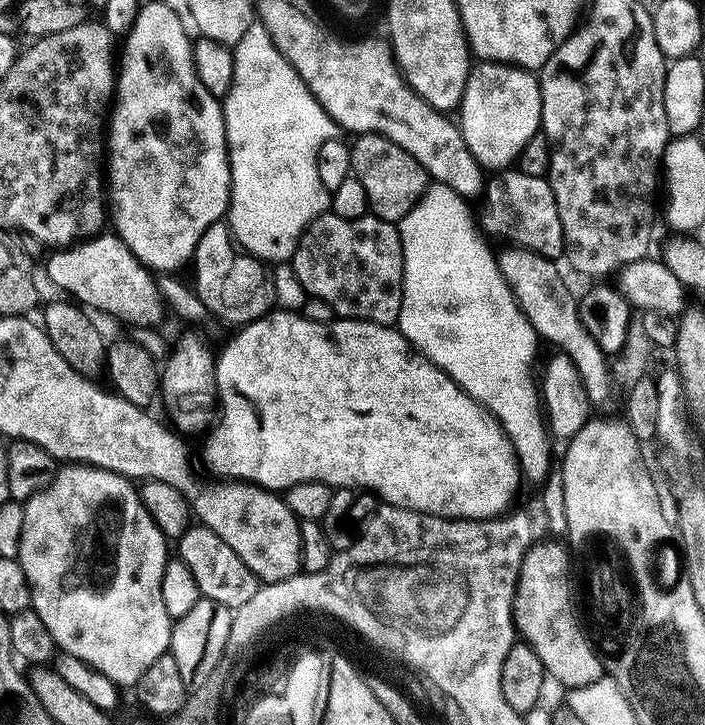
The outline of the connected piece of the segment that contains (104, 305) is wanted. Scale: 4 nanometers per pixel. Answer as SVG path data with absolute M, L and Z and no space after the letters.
M104 235L84 238L53 251L56 253L48 260L49 278L64 291L61 293L75 298L89 309L97 308L116 320L125 320L128 326L151 328L159 325L162 301L157 277L140 263L119 236Z

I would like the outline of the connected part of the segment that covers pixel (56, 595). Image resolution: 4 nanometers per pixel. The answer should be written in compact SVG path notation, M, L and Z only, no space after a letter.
M68 464L57 471L54 482L50 482L46 490L23 501L23 505L26 522L22 530L22 546L18 559L22 570L26 570L26 578L32 587L31 611L36 612L38 618L42 618L42 622L46 622L46 630L50 630L57 649L61 653L68 653L80 659L94 670L100 671L117 686L136 685L142 678L142 674L146 674L148 667L163 652L169 651L174 623L174 617L166 614L166 605L162 602L162 574L170 559L169 541L146 510L146 506L140 501L137 485L129 477L119 476L117 472L111 472L105 468L92 468L88 464Z

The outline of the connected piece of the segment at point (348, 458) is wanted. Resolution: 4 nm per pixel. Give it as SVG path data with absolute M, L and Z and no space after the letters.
M273 310L251 324L243 325L237 332L240 333L216 356L218 419L215 421L216 429L204 444L204 460L214 475L222 476L218 478L247 482L267 490L287 490L311 480L353 490L369 488L381 496L384 504L425 512L428 516L445 516L448 520L487 520L501 515L509 507L507 504L511 502L516 487L522 483L522 473L503 426L473 396L462 391L448 373L417 352L395 327L347 318L336 318L330 324L323 324L310 322L292 310Z

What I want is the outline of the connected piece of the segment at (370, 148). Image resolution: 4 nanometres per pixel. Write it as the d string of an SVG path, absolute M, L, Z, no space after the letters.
M365 132L351 141L352 175L362 182L371 215L379 220L400 221L423 198L430 187L427 169L402 146L379 132Z

